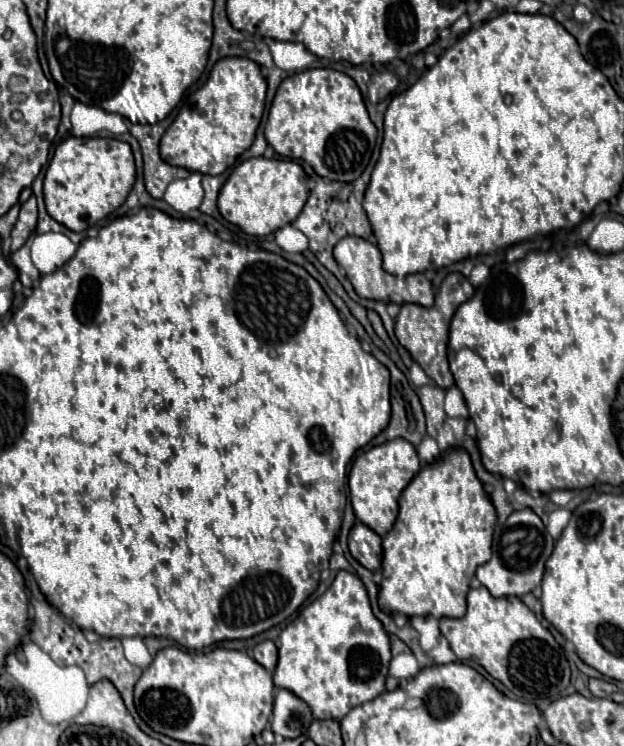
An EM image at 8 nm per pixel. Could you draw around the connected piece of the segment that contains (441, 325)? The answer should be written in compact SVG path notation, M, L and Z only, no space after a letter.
M450 273L436 297L434 309L424 309L422 305L416 303L404 303L396 321L394 321L394 331L398 341L410 351L412 359L426 371L426 375L442 389L448 389L454 385L454 377L448 369L448 327L450 319L456 311L456 307L464 301L468 301L474 293L474 287L468 283L468 279L462 273Z

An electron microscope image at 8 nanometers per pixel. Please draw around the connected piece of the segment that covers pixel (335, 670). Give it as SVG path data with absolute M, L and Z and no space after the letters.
M340 571L330 589L280 633L274 685L302 699L314 719L342 721L350 709L384 693L390 661L390 637L372 613L364 583L358 575Z

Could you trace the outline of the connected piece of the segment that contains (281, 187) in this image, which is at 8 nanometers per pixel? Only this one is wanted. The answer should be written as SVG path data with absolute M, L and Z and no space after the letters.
M252 157L242 161L226 179L218 195L218 209L226 221L238 225L248 235L264 237L292 223L300 215L306 199L308 199L308 183L300 163L284 159Z

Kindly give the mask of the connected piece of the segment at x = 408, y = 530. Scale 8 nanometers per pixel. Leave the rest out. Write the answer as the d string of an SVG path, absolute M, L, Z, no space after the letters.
M452 447L434 463L424 465L400 495L400 513L392 531L384 537L380 607L388 613L462 617L466 613L466 593L476 567L492 557L492 535L496 525L496 509L476 477L466 449Z

